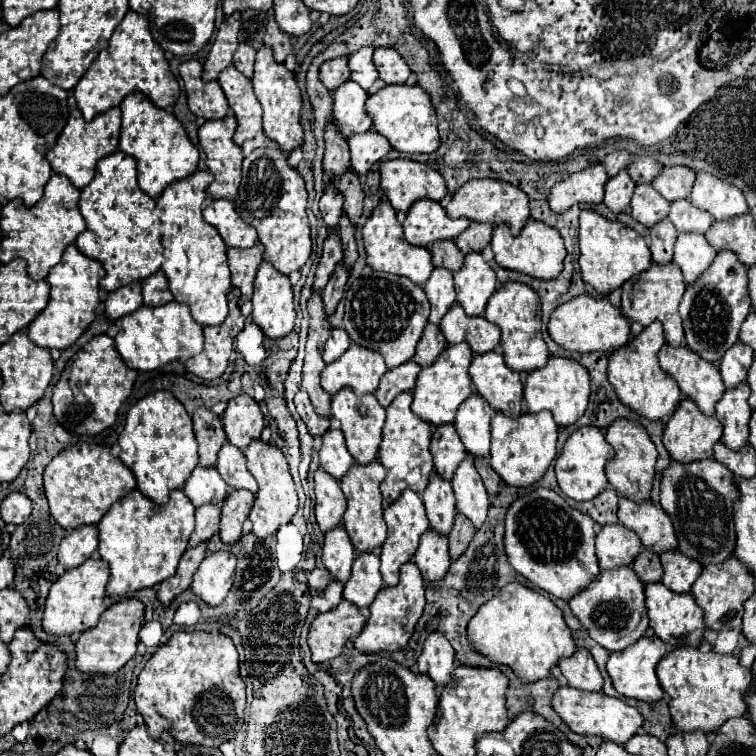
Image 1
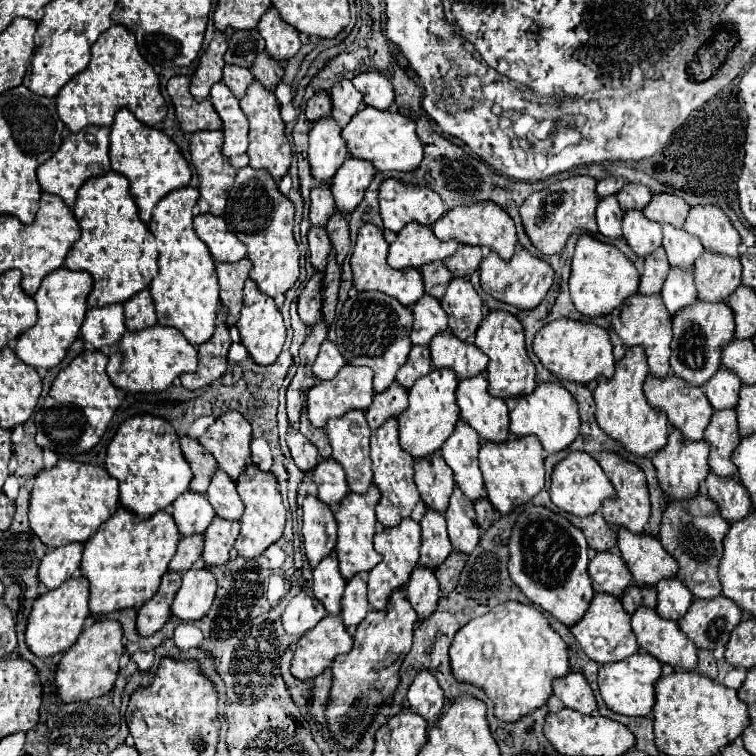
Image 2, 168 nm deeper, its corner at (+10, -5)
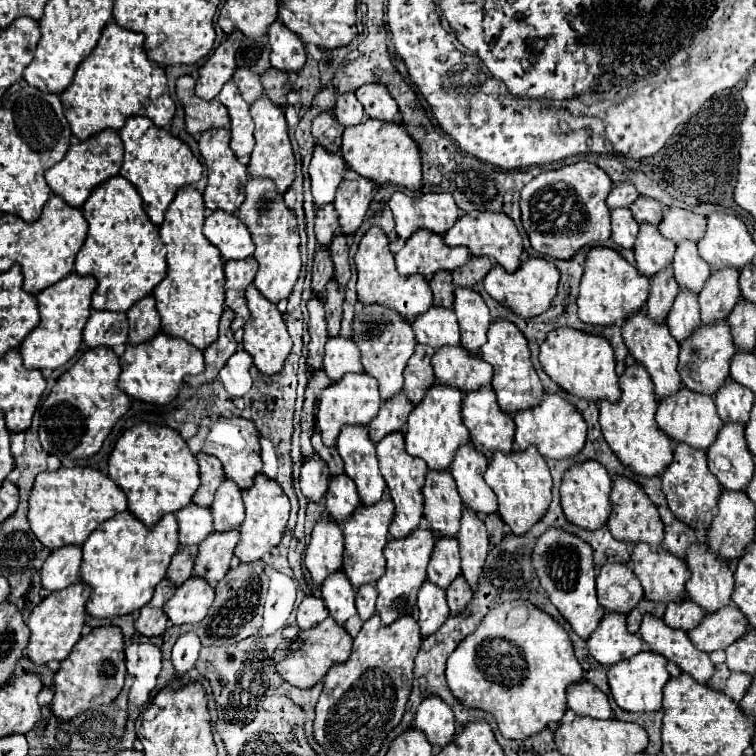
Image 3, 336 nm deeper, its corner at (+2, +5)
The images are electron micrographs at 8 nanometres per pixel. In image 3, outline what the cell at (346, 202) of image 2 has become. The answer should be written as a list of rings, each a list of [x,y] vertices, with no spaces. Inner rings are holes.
[[[352,168],[346,170],[342,184],[338,186],[334,206],[340,216],[340,232],[342,234],[354,234],[358,226],[364,220],[364,214],[368,210],[368,204],[374,196],[376,182],[368,180],[366,176],[360,176]]]

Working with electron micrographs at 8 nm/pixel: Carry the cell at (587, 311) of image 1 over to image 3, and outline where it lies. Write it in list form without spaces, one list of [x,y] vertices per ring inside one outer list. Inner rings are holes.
[[[556,328],[546,336],[546,340],[540,346],[540,362],[546,370],[546,374],[558,382],[566,392],[578,394],[582,398],[590,400],[602,400],[608,398],[610,402],[618,400],[620,396],[620,384],[616,374],[616,358],[610,342],[600,334],[582,332],[576,328]]]

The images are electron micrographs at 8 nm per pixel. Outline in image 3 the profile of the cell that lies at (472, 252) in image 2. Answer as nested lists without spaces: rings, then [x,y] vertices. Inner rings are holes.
[[[470,256],[470,260],[468,260],[464,266],[456,268],[456,270],[452,272],[452,276],[454,276],[454,286],[472,288],[476,282],[484,280],[484,276],[488,274],[490,266],[492,266],[490,258],[486,258],[486,256]]]

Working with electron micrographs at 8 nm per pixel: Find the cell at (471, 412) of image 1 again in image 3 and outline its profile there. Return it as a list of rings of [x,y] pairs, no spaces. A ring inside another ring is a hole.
[[[472,442],[462,444],[462,448],[456,450],[454,462],[450,466],[458,492],[464,500],[464,506],[476,510],[480,516],[496,512],[498,508],[494,492],[482,478],[486,466],[488,458],[480,450],[476,450]]]

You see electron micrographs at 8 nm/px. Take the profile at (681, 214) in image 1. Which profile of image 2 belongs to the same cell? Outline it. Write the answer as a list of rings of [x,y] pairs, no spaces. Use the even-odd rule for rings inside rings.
[[[664,224],[662,230],[664,230],[664,242],[662,242],[662,246],[666,250],[670,266],[676,266],[676,268],[686,270],[686,272],[694,270],[694,262],[704,252],[704,248],[698,242],[698,238],[694,238],[686,230],[674,228],[670,224]]]

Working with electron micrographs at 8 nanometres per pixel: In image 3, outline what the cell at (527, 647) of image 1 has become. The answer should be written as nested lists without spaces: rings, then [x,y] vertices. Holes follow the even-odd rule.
[[[510,600],[510,602],[504,602],[504,604],[496,606],[494,610],[490,610],[490,612],[484,616],[484,620],[478,624],[478,628],[476,628],[470,636],[466,636],[466,638],[458,644],[458,648],[450,654],[448,666],[446,666],[446,680],[448,680],[448,686],[450,686],[450,690],[454,692],[454,696],[458,696],[458,700],[462,700],[466,706],[484,708],[484,710],[492,712],[492,714],[496,716],[496,722],[498,722],[498,728],[500,728],[502,736],[504,736],[504,738],[518,738],[518,740],[528,738],[528,736],[532,736],[532,734],[538,734],[538,732],[544,730],[550,722],[560,722],[560,718],[562,718],[562,714],[564,714],[564,710],[566,710],[566,688],[568,688],[570,684],[578,682],[580,678],[582,678],[582,666],[580,666],[580,662],[576,660],[576,656],[574,656],[574,648],[572,648],[570,636],[568,636],[568,632],[564,630],[564,626],[562,626],[558,620],[554,620],[550,614],[546,614],[544,610],[540,610],[538,606],[534,606],[532,602],[528,602],[528,600]]]

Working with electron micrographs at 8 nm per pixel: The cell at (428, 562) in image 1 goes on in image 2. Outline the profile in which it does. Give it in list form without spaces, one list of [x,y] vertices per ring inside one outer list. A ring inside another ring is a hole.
[[[418,566],[412,572],[410,582],[406,584],[406,590],[408,590],[410,604],[418,614],[418,620],[420,622],[426,620],[436,610],[438,598],[440,598],[440,588],[434,572],[430,568]]]

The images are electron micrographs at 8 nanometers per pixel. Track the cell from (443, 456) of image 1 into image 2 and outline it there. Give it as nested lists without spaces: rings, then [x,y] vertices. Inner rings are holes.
[[[432,454],[430,458],[418,460],[414,482],[426,508],[444,514],[450,494],[454,490],[452,470],[444,462],[444,458],[440,454]]]

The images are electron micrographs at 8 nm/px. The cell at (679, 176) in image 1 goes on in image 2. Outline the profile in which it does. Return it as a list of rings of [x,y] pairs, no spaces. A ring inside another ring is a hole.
[[[654,194],[652,202],[644,208],[644,216],[658,224],[670,224],[674,228],[682,228],[686,222],[690,206],[674,194]]]

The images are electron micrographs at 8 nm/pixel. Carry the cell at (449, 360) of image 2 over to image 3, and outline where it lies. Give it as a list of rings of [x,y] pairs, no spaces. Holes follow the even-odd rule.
[[[442,346],[432,358],[432,366],[438,382],[458,384],[458,388],[470,392],[492,380],[492,366],[478,354],[470,354],[462,346]]]

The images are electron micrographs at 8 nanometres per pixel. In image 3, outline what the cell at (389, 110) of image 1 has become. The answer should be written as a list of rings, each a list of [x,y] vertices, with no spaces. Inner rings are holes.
[[[366,118],[356,126],[348,126],[342,136],[340,154],[350,168],[354,168],[358,174],[366,178],[372,178],[376,184],[392,182],[392,184],[402,184],[410,190],[416,190],[420,186],[422,180],[420,148],[408,134],[406,124]]]

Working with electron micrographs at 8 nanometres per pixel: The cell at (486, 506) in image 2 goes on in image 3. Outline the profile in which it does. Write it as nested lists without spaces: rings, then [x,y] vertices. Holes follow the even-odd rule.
[[[494,512],[492,516],[488,514],[488,516],[484,518],[484,522],[486,522],[486,528],[488,528],[490,542],[492,542],[492,544],[498,544],[498,540],[502,540],[502,536],[504,536],[504,524],[502,524],[502,518],[498,516],[498,512]]]

